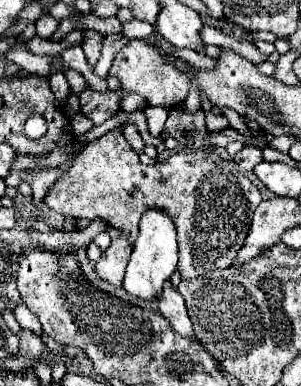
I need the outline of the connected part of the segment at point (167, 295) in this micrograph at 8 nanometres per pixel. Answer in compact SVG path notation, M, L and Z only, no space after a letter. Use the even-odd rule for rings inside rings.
M169 282L163 286L163 294L159 298L159 310L171 322L175 332L179 332L181 336L187 336L191 340L197 340L197 336L193 332L193 326L191 326L191 320L187 316L185 300L175 288L171 288Z

